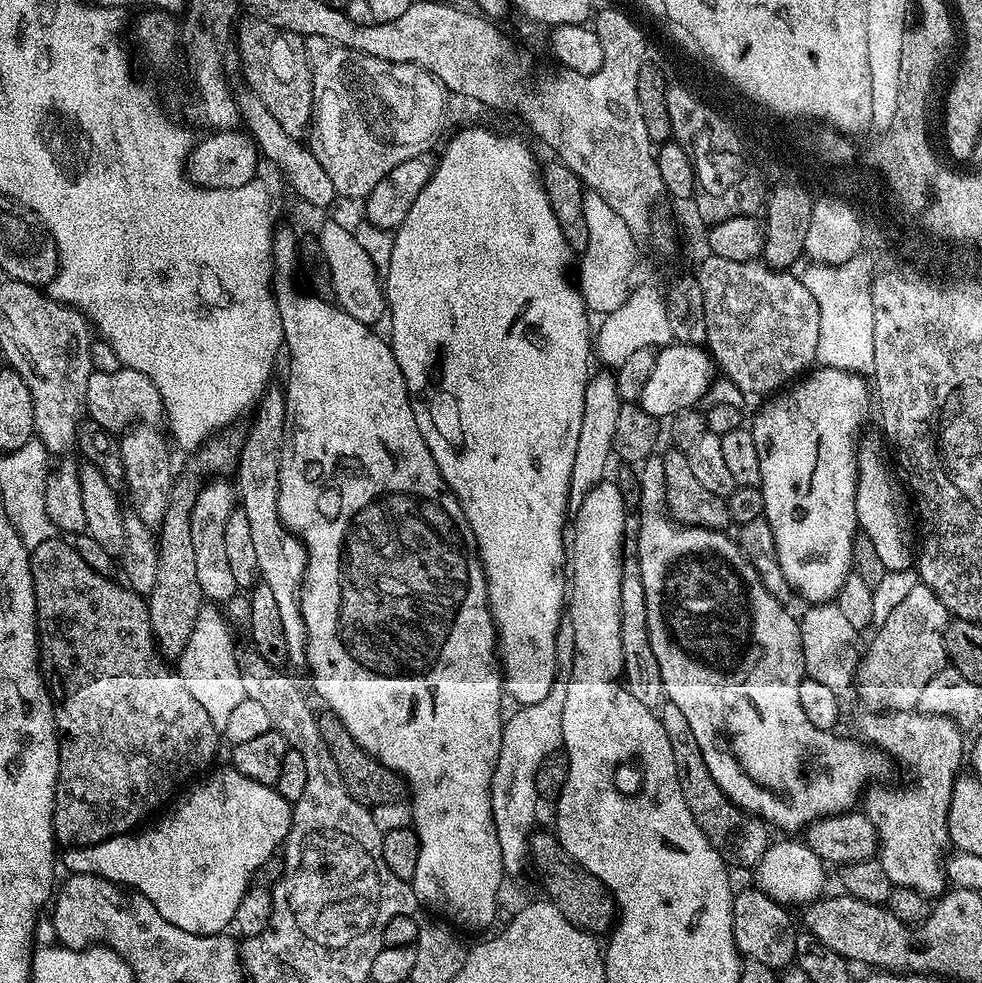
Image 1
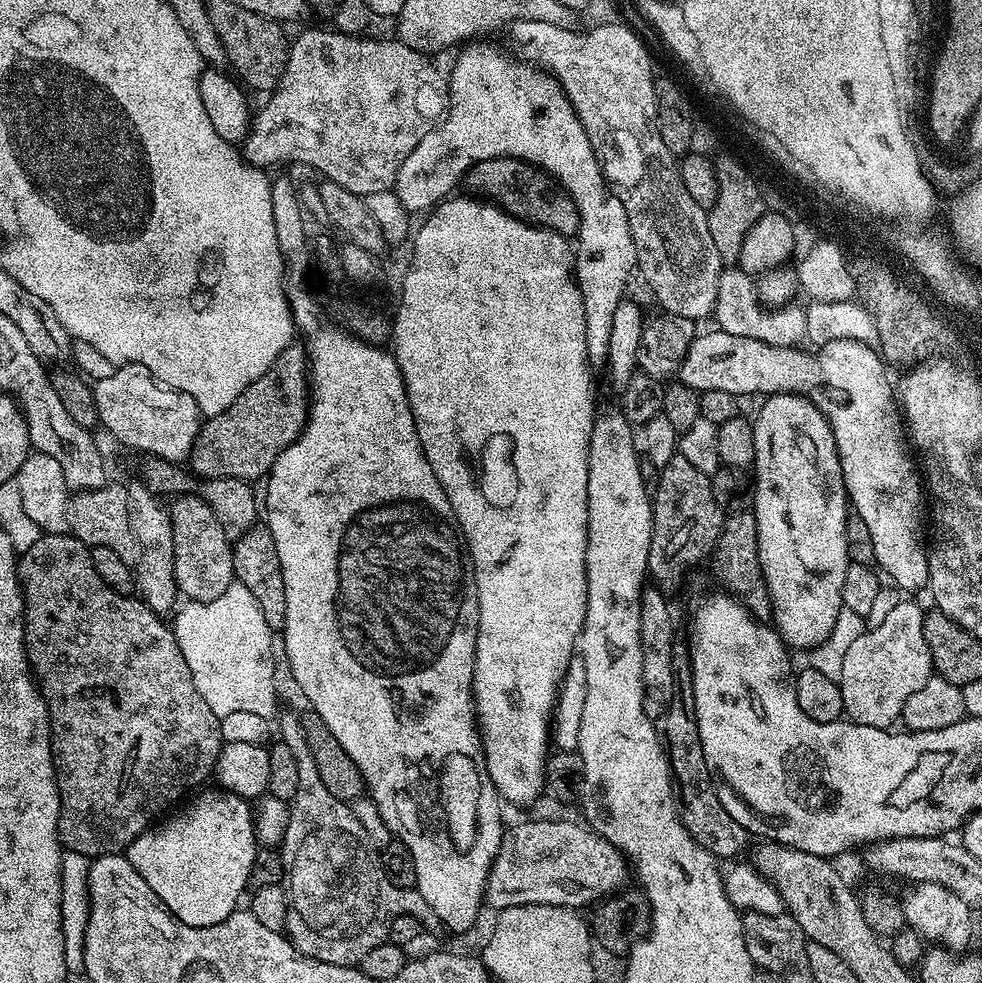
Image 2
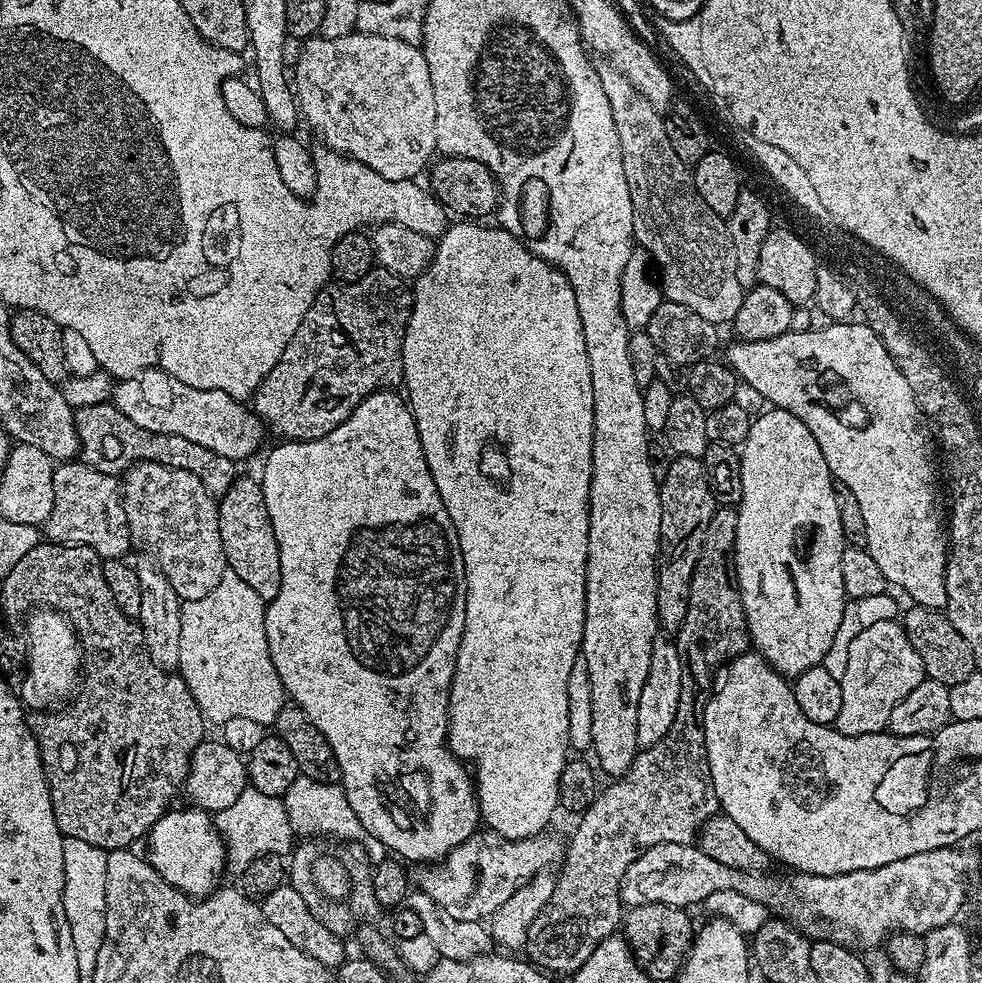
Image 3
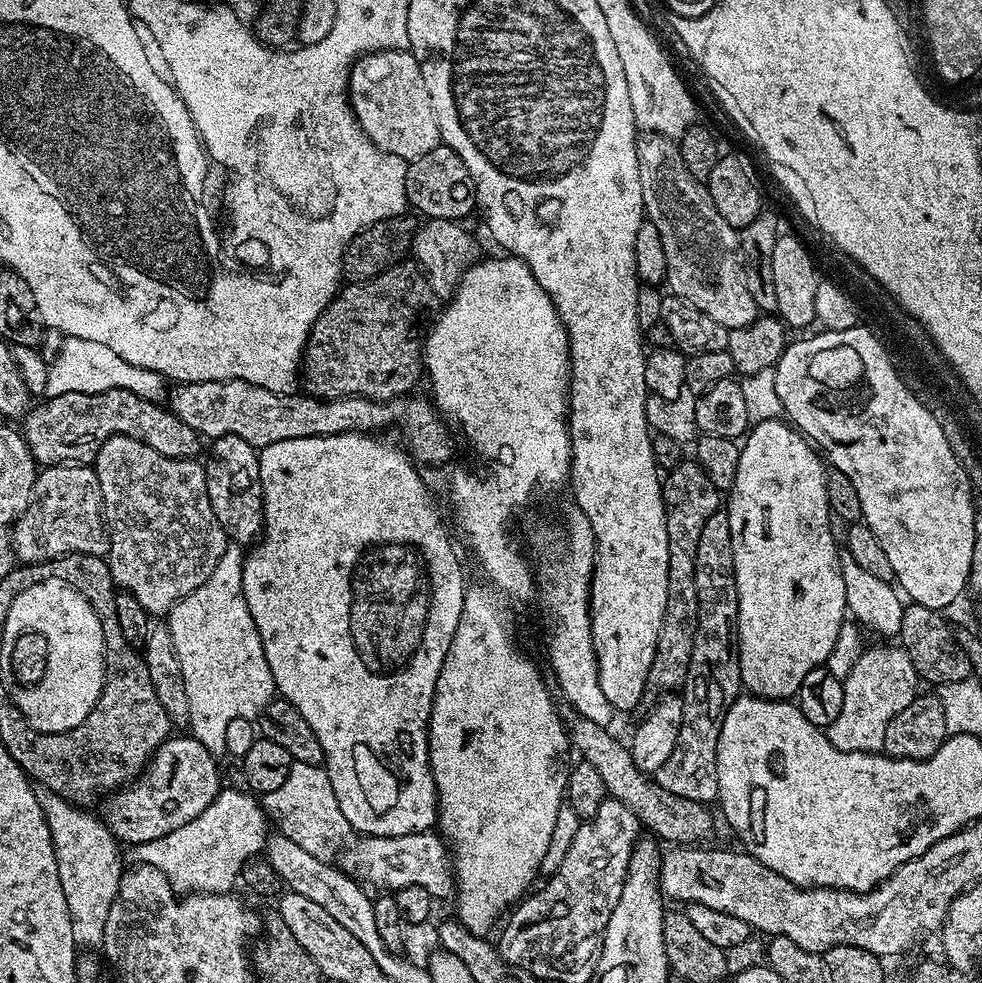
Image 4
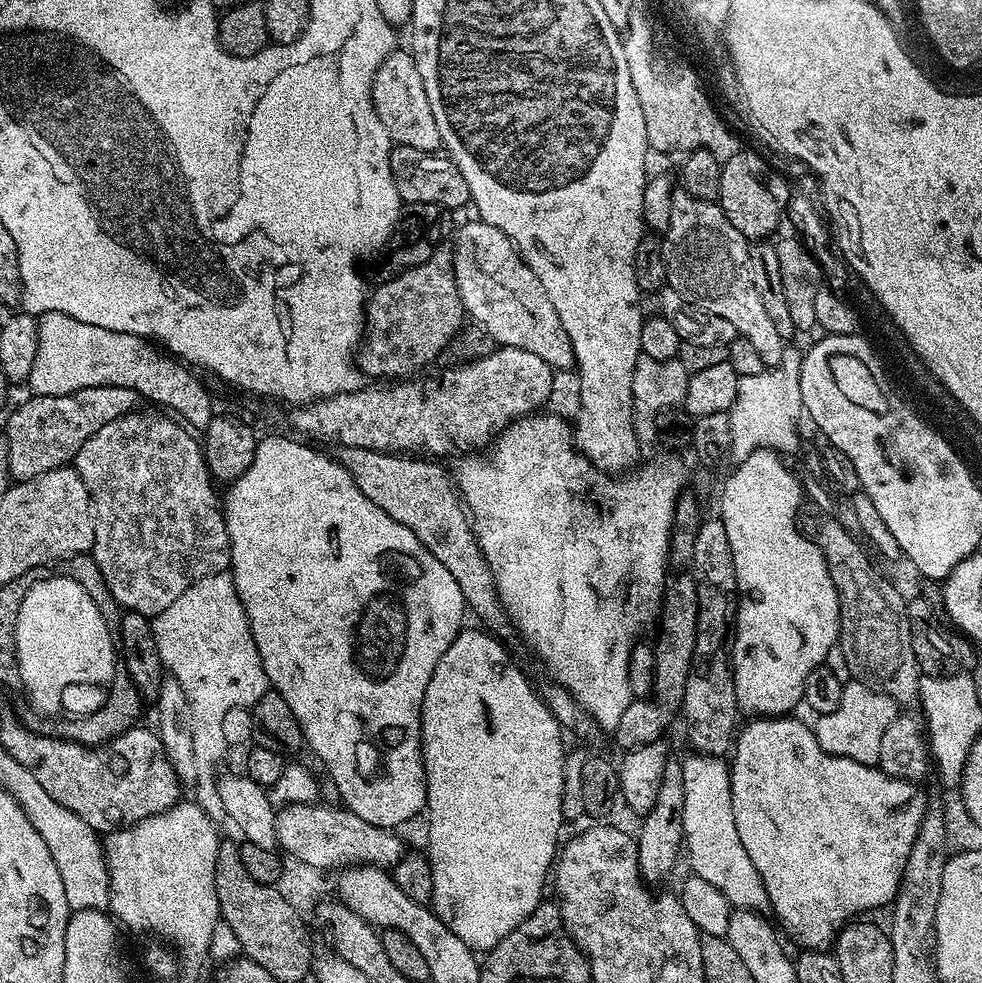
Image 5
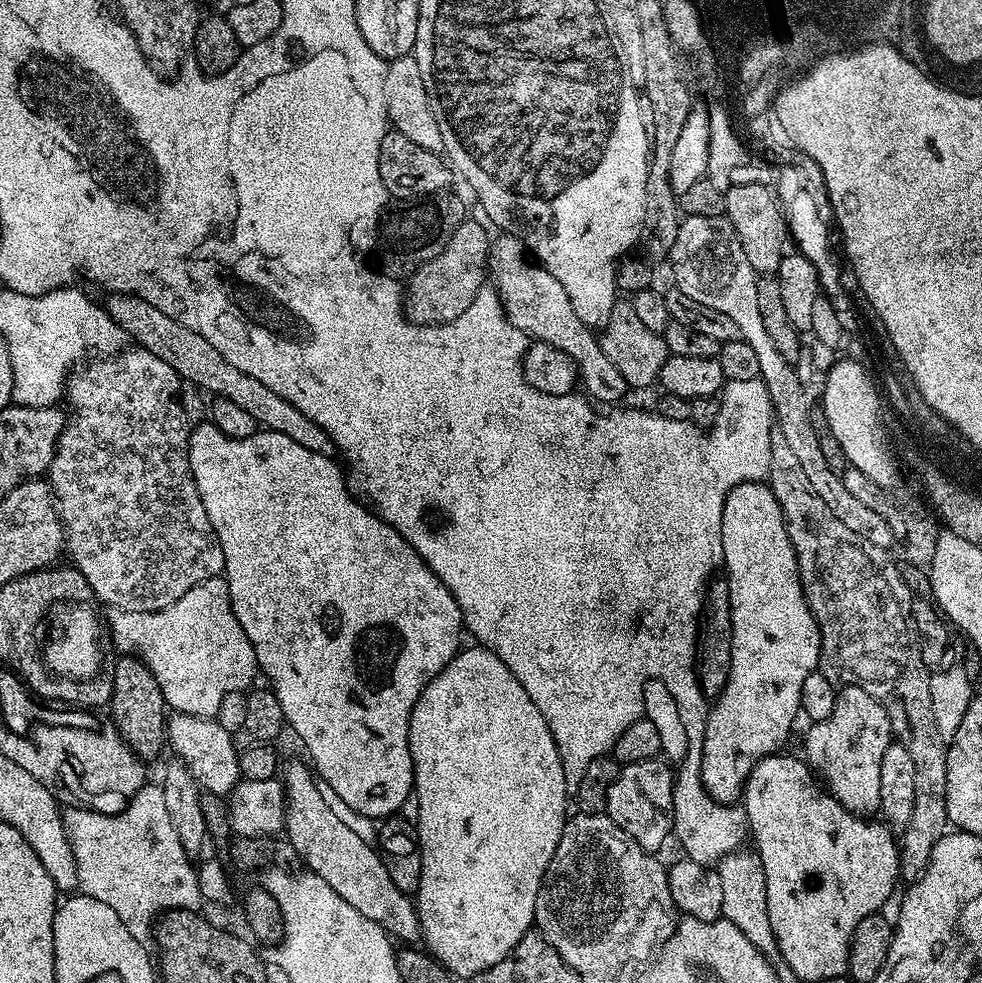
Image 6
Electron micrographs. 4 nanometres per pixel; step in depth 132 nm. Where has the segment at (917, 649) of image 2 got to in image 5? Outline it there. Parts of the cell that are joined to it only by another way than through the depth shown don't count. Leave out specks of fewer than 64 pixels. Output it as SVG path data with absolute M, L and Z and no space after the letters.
M852 678L842 690L842 702L838 702L838 710L819 717L815 721L814 731L822 750L830 755L848 756L854 762L876 766L878 749L882 747L882 734L886 734L886 726L890 726L897 715L898 705L895 700Z

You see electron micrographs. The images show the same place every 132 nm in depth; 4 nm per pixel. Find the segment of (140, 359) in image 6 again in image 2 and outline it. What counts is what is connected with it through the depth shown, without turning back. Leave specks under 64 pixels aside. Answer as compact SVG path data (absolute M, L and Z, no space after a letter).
M180 494L170 504L174 530L174 574L177 589L187 599L210 602L234 583L236 571L232 557L233 541L226 538L224 527L214 518L214 510L199 495Z

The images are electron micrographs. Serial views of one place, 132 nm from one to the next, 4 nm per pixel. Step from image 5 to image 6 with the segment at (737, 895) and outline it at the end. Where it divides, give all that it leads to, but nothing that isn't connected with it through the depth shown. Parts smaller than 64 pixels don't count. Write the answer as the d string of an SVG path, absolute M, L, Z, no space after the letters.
M706 724L696 726L683 726L682 731L688 736L688 792L684 790L676 793L676 811L672 813L672 827L675 839L680 839L684 847L683 855L687 859L706 864L715 865L724 856L737 851L743 840L749 839L748 819L743 807L736 804L720 804L713 796L708 795L702 780L702 748Z

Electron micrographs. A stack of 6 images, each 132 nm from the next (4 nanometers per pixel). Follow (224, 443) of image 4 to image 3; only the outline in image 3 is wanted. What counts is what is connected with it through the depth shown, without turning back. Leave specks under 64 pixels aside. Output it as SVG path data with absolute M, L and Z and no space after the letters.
M237 478L230 490L219 497L218 507L218 530L222 534L222 550L228 568L238 574L238 578L242 578L242 582L246 582L246 586L253 588L266 602L274 599L282 582L282 562L259 479Z

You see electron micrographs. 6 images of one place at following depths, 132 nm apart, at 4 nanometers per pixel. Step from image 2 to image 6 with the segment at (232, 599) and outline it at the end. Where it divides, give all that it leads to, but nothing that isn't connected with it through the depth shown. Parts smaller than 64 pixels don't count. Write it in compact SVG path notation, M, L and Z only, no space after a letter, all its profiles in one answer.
M223 575L210 578L194 590L186 590L178 602L157 612L139 612L125 608L109 607L107 609L107 627L112 627L112 640L116 643L117 653L140 657L140 661L154 674L158 686L164 695L165 705L173 713L185 712L191 716L215 717L218 706L226 694L244 692L253 687L252 679L258 676L258 665L254 646L242 630L242 622L234 614L230 602L228 582Z

